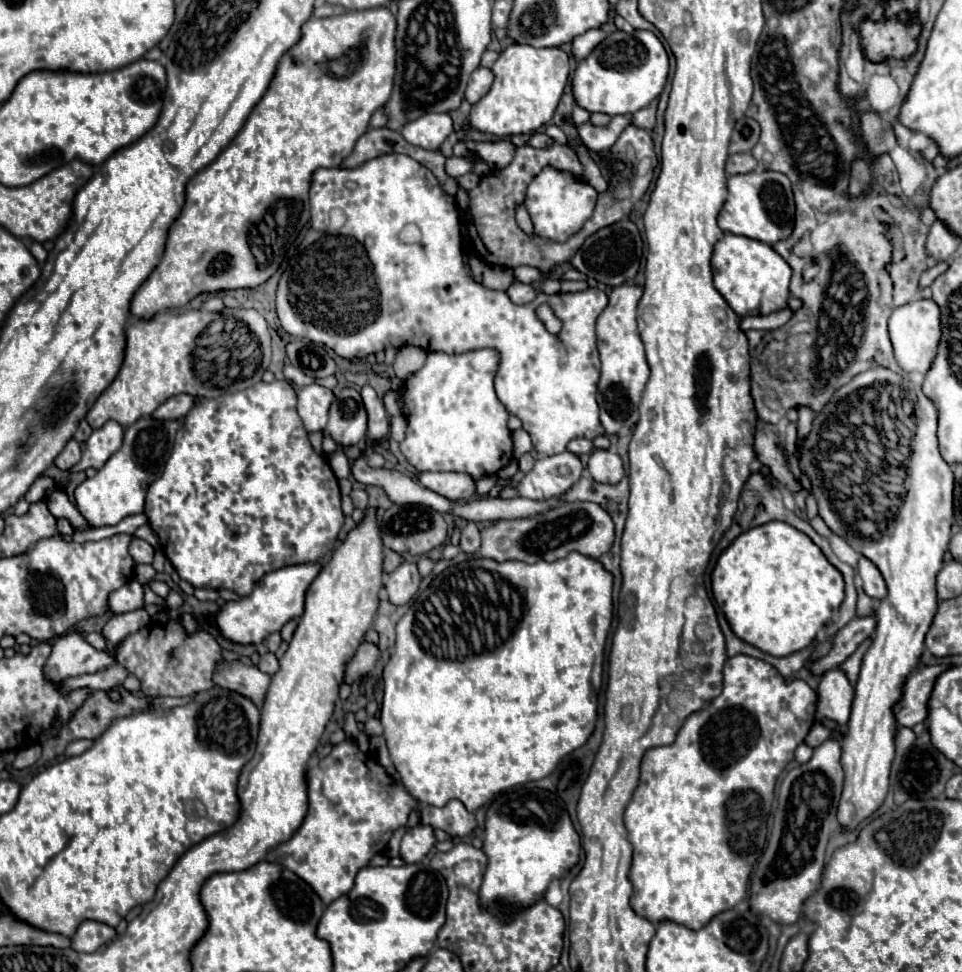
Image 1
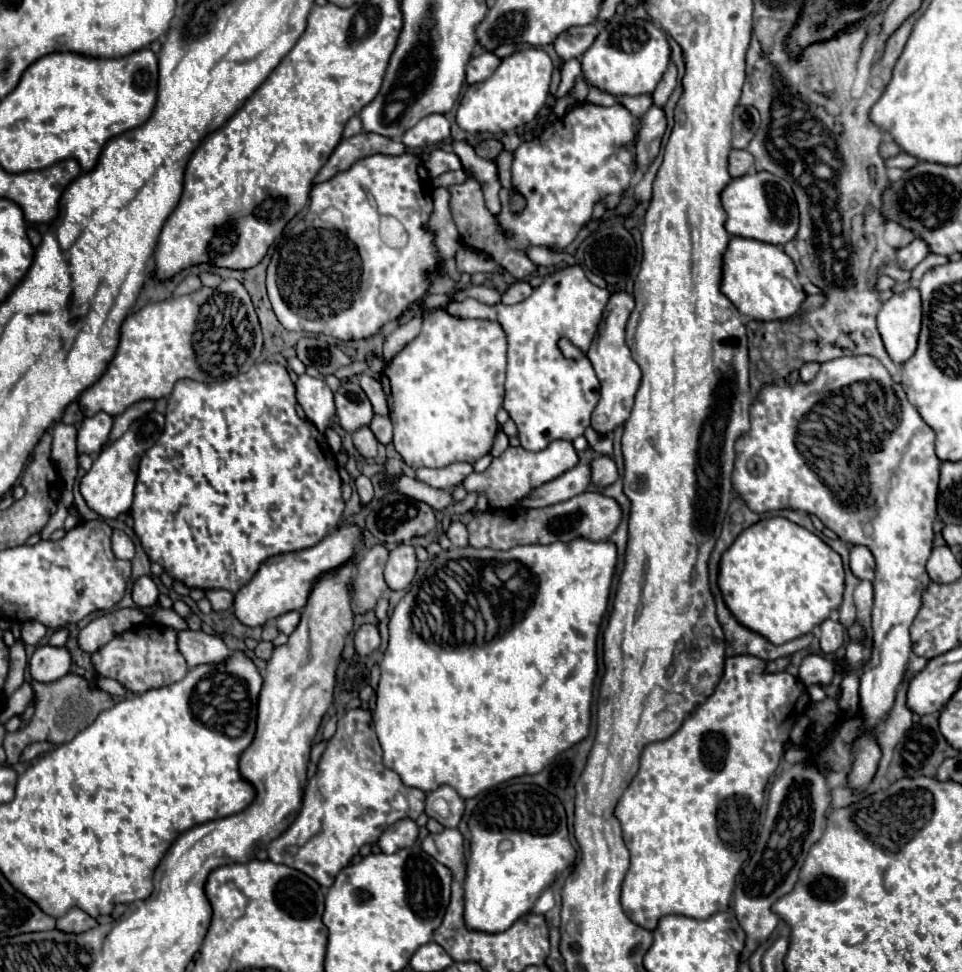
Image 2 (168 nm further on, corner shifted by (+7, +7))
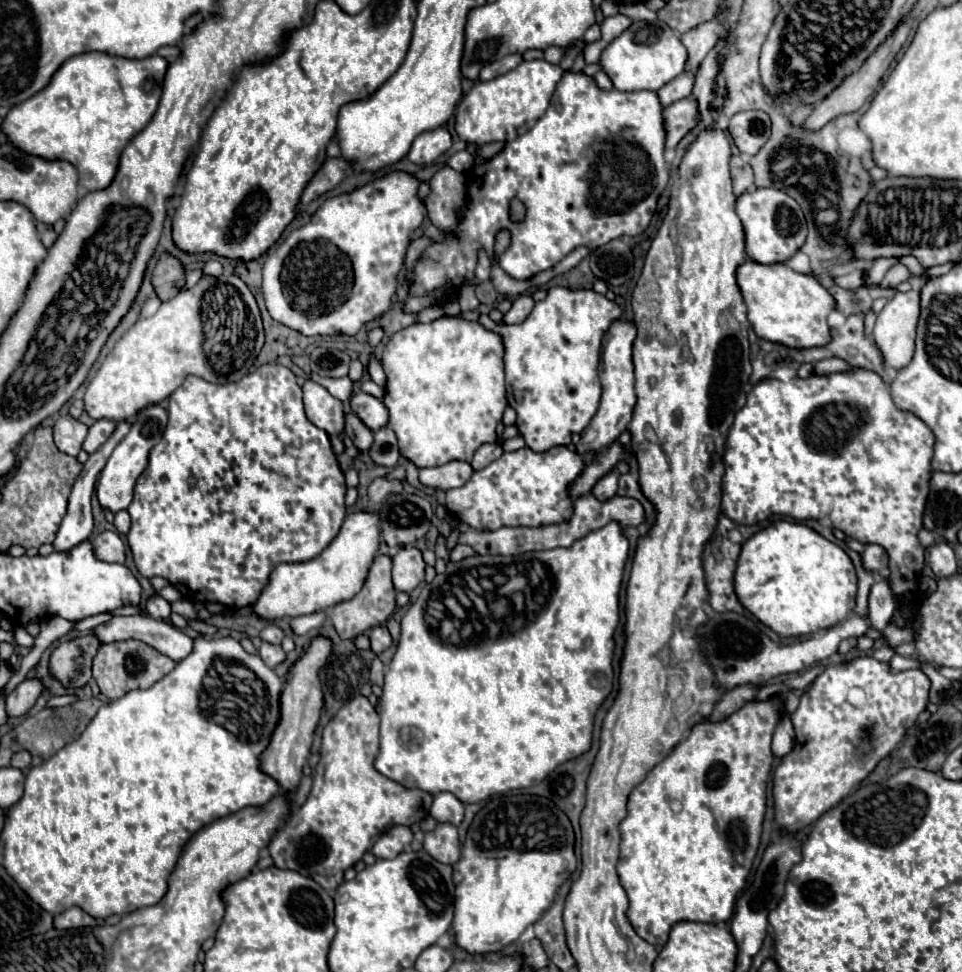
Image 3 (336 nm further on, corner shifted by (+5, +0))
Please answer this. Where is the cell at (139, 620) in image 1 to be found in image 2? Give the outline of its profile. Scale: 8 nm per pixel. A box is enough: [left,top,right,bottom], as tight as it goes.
[77,608,145,652]

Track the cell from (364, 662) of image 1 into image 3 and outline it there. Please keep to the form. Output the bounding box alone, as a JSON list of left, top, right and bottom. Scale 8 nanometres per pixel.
[369,627,391,655]

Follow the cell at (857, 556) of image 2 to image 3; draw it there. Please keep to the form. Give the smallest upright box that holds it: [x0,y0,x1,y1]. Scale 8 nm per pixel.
[863,545,887,575]

